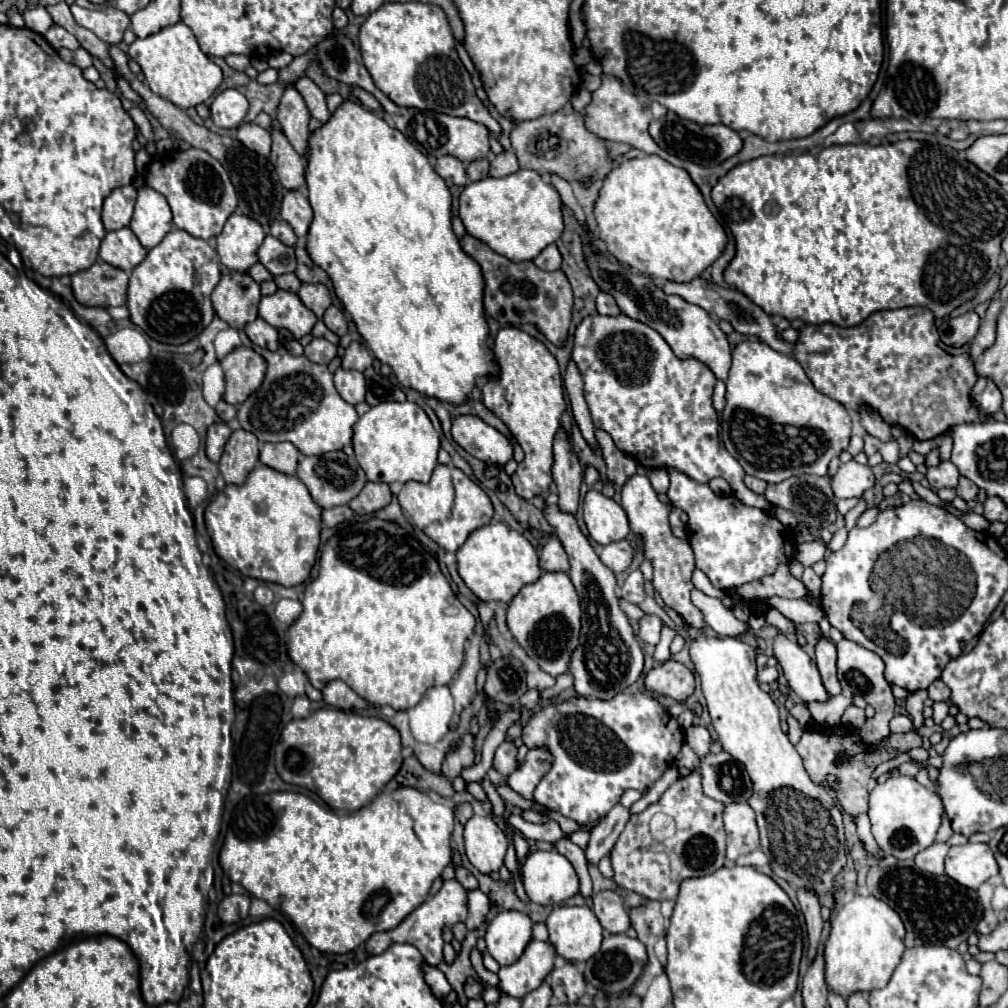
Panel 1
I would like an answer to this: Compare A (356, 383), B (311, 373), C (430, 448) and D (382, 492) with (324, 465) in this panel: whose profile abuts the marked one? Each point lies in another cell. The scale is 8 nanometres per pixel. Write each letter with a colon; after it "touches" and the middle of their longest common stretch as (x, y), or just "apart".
A: apart
B: touches (321, 454)
C: touches (361, 468)
D: touches (358, 493)

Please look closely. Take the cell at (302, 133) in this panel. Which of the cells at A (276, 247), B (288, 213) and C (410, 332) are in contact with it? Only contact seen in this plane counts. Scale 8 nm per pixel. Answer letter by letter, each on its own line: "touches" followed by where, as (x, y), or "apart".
A: apart
B: apart
C: touches (306, 143)

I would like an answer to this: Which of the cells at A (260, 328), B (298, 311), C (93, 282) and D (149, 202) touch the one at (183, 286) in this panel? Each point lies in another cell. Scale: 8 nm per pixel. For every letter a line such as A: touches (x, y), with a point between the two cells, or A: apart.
A: apart
B: apart
C: touches (127, 288)
D: touches (161, 240)

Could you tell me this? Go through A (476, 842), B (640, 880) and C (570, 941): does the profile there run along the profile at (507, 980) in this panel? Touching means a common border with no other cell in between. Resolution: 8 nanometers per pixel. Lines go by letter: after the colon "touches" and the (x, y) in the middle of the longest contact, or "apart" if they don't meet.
A: apart
B: apart
C: touches (553, 949)

